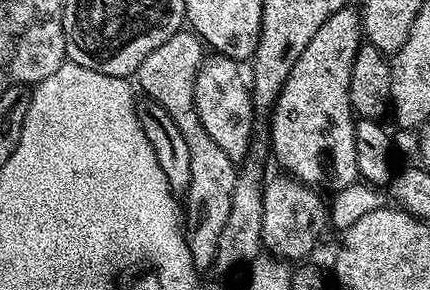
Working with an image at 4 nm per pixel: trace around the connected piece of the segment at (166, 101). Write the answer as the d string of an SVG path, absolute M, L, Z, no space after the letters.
M182 28L178 30L175 36L171 36L171 40L159 44L159 48L155 48L155 52L151 52L151 56L147 56L147 60L143 60L143 64L135 75L136 81L141 81L141 86L145 89L144 93L148 97L156 98L165 107L165 110L171 116L171 120L175 120L175 124L185 141L185 146L191 152L191 160L189 161L191 178L187 191L189 214L187 210L185 240L189 244L189 251L193 253L194 263L197 264L211 261L216 254L218 257L219 247L221 246L221 233L227 224L227 216L231 216L231 196L239 173L238 167L233 167L236 166L234 159L229 158L227 152L223 152L223 148L219 148L219 144L215 144L215 140L211 140L211 136L207 136L207 132L199 120L199 112L193 108L193 81L203 61L201 50L203 51L201 39L188 29Z

